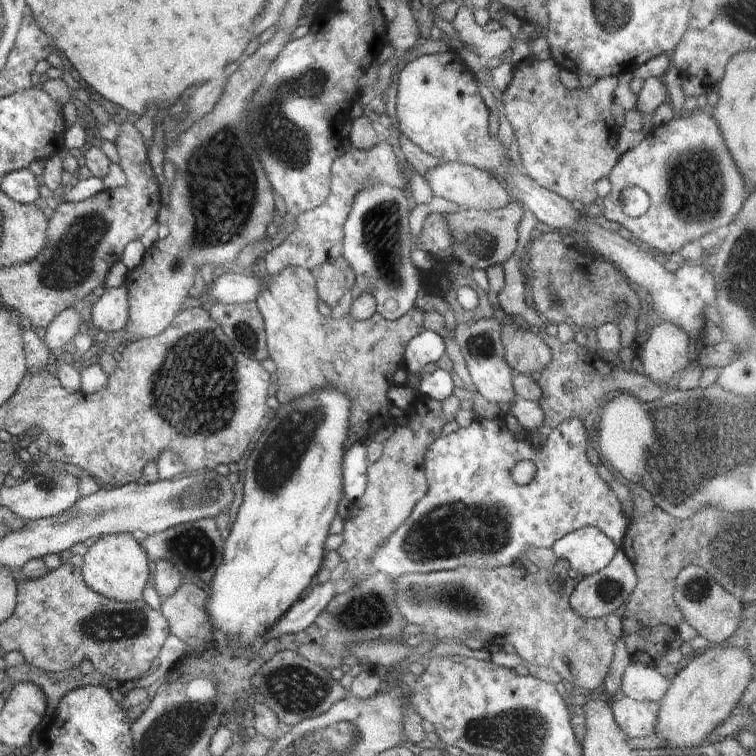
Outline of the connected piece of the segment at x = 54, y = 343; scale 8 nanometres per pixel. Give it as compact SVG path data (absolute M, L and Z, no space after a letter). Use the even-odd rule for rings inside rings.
M73 307L63 310L58 318L45 328L46 335L43 336L42 340L48 350L53 353L64 350L65 344L72 341L76 333L79 332L80 323L80 314L75 312Z

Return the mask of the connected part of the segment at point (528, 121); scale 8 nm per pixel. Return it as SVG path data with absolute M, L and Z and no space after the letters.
M531 55L514 65L512 82L502 93L502 114L512 126L526 176L572 203L576 200L588 207L594 204L594 208L597 208L600 201L595 182L610 174L621 155L618 150L618 128L611 114L619 77L602 77L587 90L579 87L571 91L560 83L560 70L561 67L552 57L539 60Z

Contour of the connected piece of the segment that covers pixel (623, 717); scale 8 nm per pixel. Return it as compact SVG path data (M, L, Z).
M618 695L610 703L617 725L629 738L652 736L659 704L656 701L637 701L626 695Z

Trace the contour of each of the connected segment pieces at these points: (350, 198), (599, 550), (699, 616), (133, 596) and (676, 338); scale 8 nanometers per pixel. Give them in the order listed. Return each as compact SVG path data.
M390 138L376 143L376 146L366 150L355 149L352 146L344 149L331 166L330 190L326 200L316 208L302 212L293 221L298 227L282 244L270 249L262 258L261 266L268 273L279 273L289 266L299 266L312 272L319 273L319 266L331 263L333 259L344 256L344 223L349 217L355 196L370 187L386 183L394 188L404 189L403 172L397 165L398 158L390 145Z
M582 527L559 538L551 548L557 558L562 558L568 564L573 575L590 576L604 568L614 558L618 547L599 528Z
M692 565L684 567L675 578L673 599L683 614L683 620L692 626L698 635L706 638L710 645L726 644L726 641L736 632L740 622L740 611L745 605L742 600L737 599L712 580L712 577L708 576L702 568Z
M131 534L106 535L88 543L88 552L83 557L81 575L88 588L107 599L131 603L142 599L142 590L150 578L148 555L143 546Z
M662 319L654 326L652 334L648 330L648 340L642 344L644 350L640 352L640 359L644 367L644 375L659 383L672 383L675 387L681 372L692 362L688 355L689 336L677 325Z

